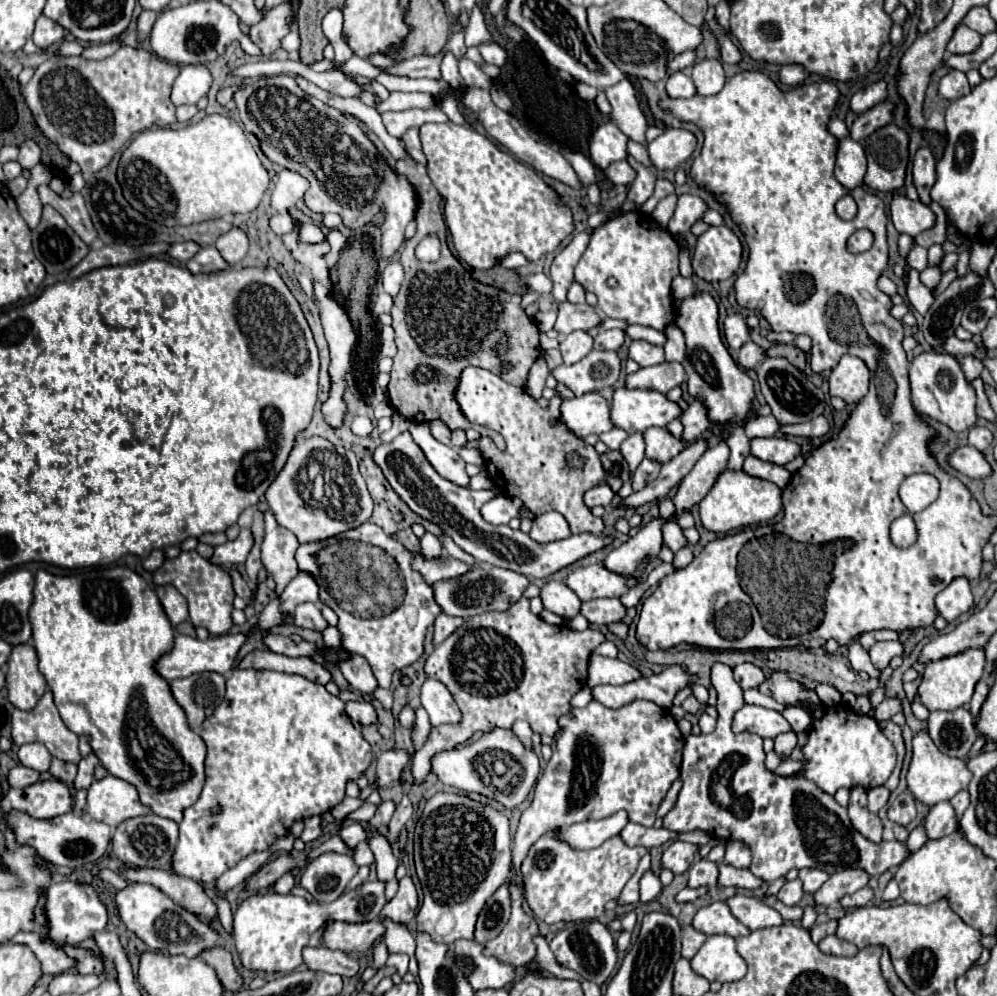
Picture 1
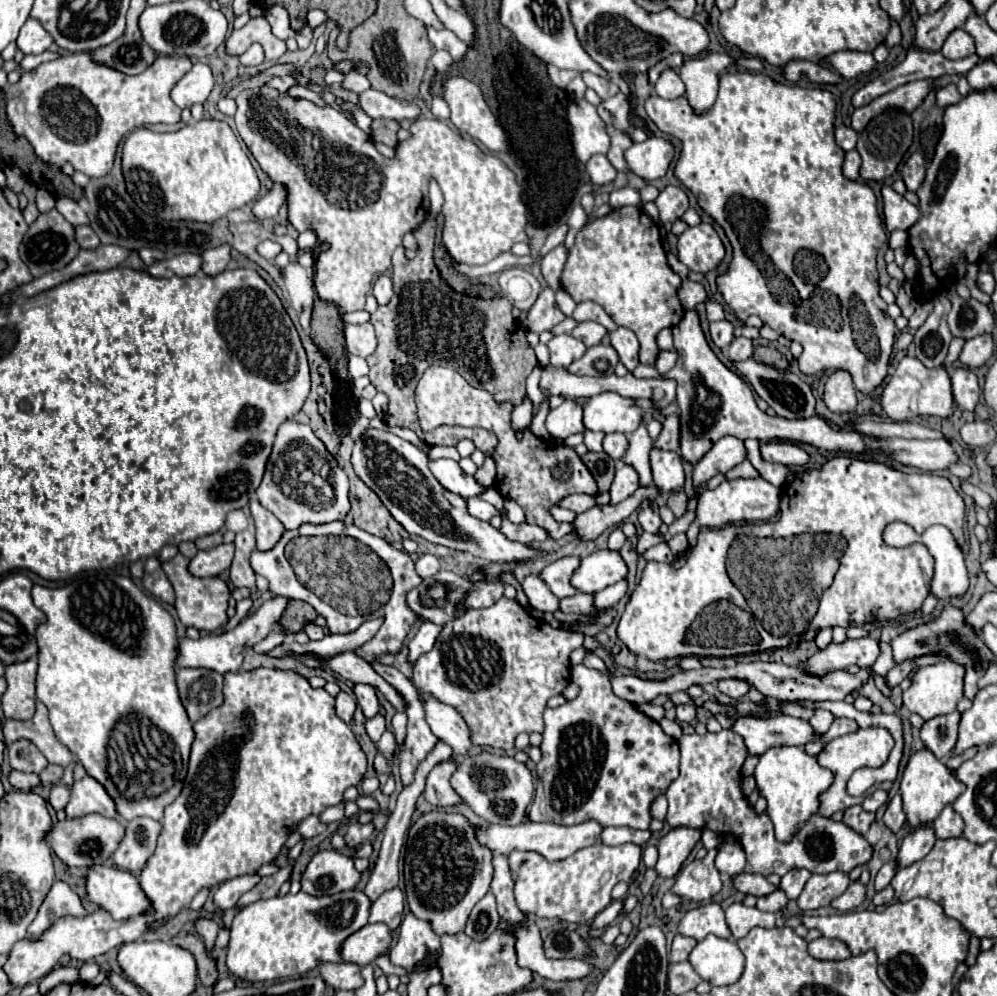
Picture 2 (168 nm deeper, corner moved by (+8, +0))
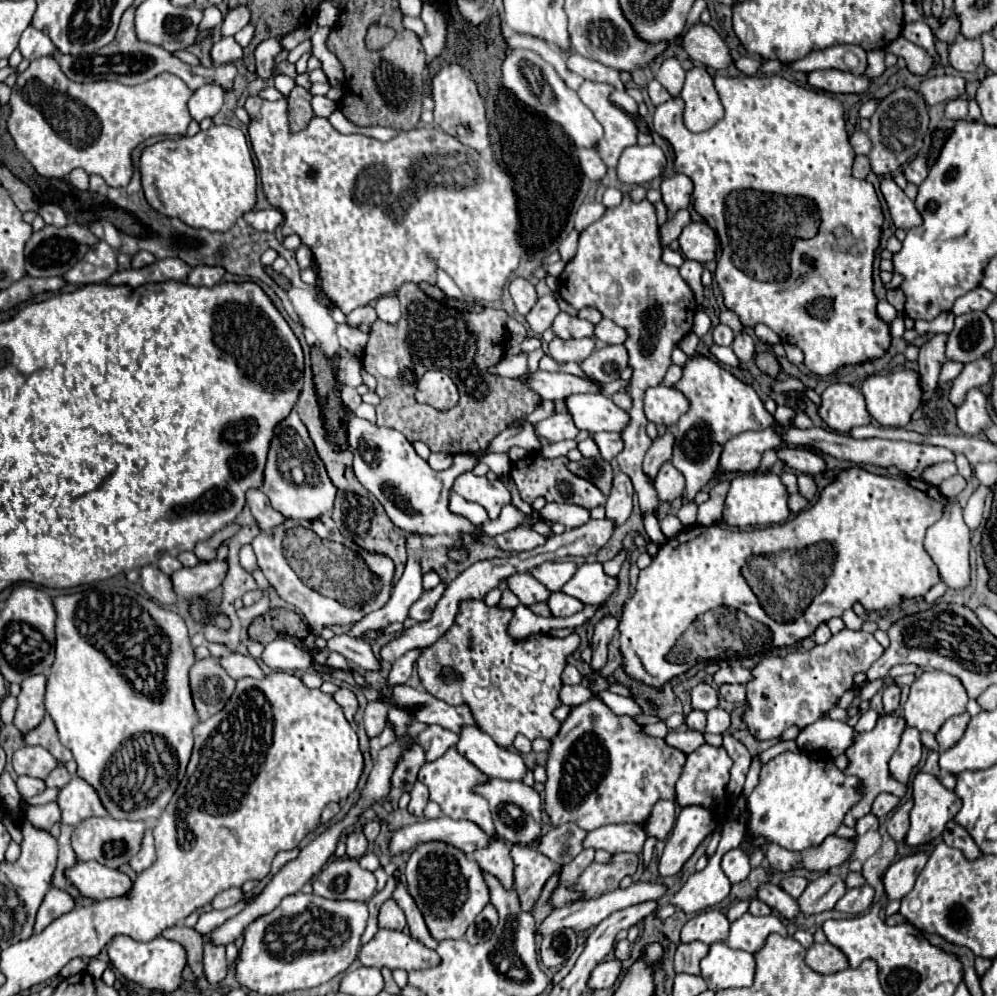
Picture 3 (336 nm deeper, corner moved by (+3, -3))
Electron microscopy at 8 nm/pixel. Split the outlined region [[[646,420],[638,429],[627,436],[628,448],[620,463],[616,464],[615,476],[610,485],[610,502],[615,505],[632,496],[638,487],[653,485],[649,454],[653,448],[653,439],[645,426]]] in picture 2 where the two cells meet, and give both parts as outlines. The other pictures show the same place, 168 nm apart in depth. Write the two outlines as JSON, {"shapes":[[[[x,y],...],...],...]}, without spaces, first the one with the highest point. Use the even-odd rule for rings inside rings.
{"shapes":[[[[646,420],[638,429],[627,436],[628,448],[620,463],[632,466],[639,477],[639,487],[647,488],[653,485],[653,477],[649,462],[649,454],[653,448],[653,439],[645,426]]],[[[616,464],[614,480],[609,490],[609,504],[615,505],[623,502],[623,500],[632,496],[638,487],[639,477],[637,476],[636,470],[632,466],[628,466],[628,464]]]]}

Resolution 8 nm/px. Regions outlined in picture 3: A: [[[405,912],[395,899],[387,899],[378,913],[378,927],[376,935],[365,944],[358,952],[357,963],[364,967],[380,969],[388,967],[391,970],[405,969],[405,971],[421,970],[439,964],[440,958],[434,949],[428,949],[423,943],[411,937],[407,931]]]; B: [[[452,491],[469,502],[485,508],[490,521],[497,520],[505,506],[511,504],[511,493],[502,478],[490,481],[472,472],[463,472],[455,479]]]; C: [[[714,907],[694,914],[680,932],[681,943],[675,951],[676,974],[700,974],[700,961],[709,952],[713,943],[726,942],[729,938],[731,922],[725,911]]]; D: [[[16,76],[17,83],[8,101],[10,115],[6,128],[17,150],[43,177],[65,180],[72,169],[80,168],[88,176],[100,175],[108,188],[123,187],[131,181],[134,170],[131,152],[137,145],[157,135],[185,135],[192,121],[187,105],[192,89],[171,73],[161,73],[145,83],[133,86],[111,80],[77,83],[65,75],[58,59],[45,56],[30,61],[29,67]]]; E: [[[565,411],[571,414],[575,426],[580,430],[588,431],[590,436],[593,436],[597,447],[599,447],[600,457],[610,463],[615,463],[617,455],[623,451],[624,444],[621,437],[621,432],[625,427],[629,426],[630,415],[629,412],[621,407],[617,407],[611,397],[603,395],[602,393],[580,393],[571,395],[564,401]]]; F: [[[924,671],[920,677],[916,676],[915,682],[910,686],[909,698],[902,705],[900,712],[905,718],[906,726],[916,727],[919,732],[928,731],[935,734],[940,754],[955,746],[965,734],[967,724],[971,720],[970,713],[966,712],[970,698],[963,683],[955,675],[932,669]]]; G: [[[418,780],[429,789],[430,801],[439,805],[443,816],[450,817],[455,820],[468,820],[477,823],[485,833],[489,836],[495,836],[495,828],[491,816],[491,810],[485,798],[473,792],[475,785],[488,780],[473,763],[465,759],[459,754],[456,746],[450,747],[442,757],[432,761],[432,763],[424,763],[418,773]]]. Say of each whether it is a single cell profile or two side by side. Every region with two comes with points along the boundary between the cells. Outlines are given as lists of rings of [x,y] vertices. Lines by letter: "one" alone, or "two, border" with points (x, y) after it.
A: two, border (379, 928), (393, 928), (406, 931)
B: one
C: two, border (681, 942), (701, 940), (710, 945)
D: one
E: two, border (620, 434), (615, 431), (601, 431), (591, 435)
F: two, border (965, 712), (951, 716), (935, 734)
G: one

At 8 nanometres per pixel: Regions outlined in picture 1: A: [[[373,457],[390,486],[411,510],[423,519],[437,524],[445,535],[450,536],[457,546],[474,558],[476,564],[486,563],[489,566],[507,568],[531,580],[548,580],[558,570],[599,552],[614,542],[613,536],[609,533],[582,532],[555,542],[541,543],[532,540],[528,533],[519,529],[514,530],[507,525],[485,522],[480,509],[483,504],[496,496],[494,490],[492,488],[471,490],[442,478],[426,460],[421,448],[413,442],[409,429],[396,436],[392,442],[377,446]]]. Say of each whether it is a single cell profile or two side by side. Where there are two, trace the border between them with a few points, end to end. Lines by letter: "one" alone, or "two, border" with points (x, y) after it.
A: one

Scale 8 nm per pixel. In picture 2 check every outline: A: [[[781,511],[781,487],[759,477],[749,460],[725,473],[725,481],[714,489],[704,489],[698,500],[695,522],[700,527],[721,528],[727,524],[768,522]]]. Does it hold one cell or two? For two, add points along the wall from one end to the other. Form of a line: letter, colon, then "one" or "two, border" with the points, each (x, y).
A: two, border (758, 477), (741, 477), (725, 479)

